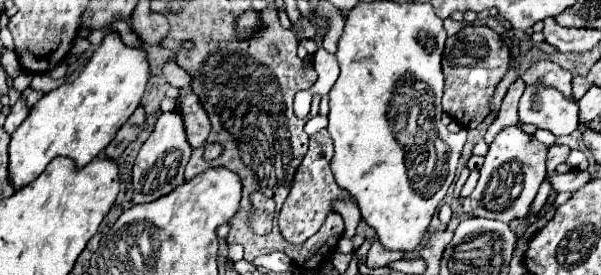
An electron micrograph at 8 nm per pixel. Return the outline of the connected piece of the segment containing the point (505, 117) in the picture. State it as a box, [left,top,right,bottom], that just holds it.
[484,78,526,144]

